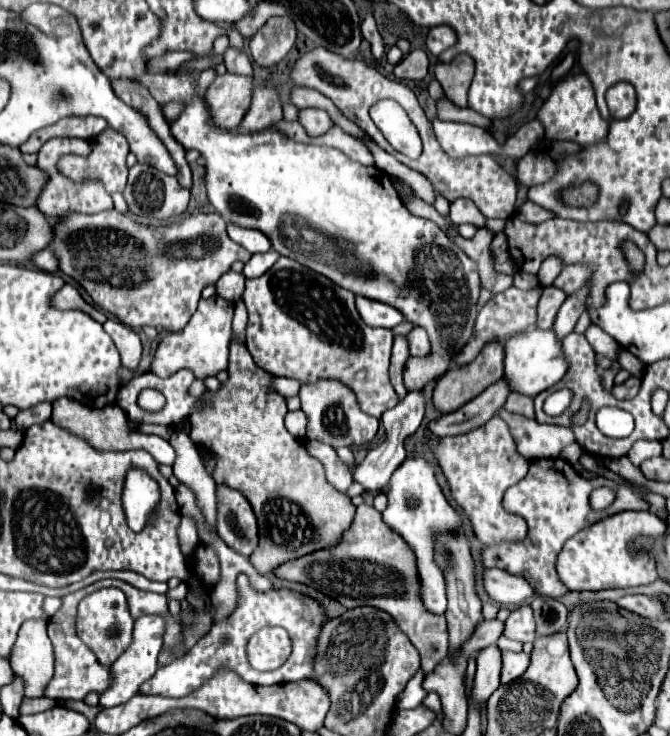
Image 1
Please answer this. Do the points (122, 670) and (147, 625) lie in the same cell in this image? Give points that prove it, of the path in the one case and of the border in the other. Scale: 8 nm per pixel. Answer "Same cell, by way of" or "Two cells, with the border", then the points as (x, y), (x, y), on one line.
Same cell, by way of (137, 662)

